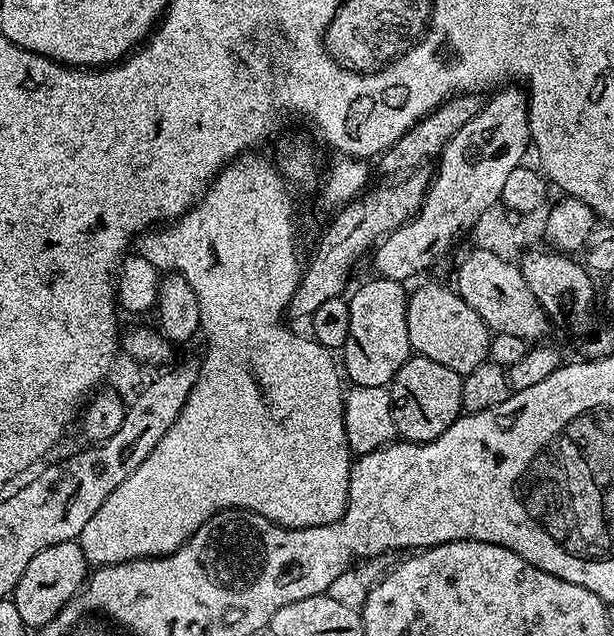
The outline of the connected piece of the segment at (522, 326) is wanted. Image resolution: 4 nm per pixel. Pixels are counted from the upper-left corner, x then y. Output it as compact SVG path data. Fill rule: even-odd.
M475 247L474 249L471 249L471 252L468 253L467 256L464 257L463 260L459 263L459 276L456 277L454 286L457 288L459 292L459 296L462 297L462 299L470 303L474 306L475 310L478 311L480 317L485 321L485 325L487 327L490 327L492 332L496 336L499 335L508 335L511 339L535 339L531 341L539 341L539 338L542 337L543 334L547 331L547 315L548 312L539 304L539 299L537 297L533 297L533 293L529 293L529 285L525 285L525 277L523 276L522 270L518 266L515 267L513 264L509 263L507 260L502 259L502 254L499 254L496 250L488 249L486 247Z

